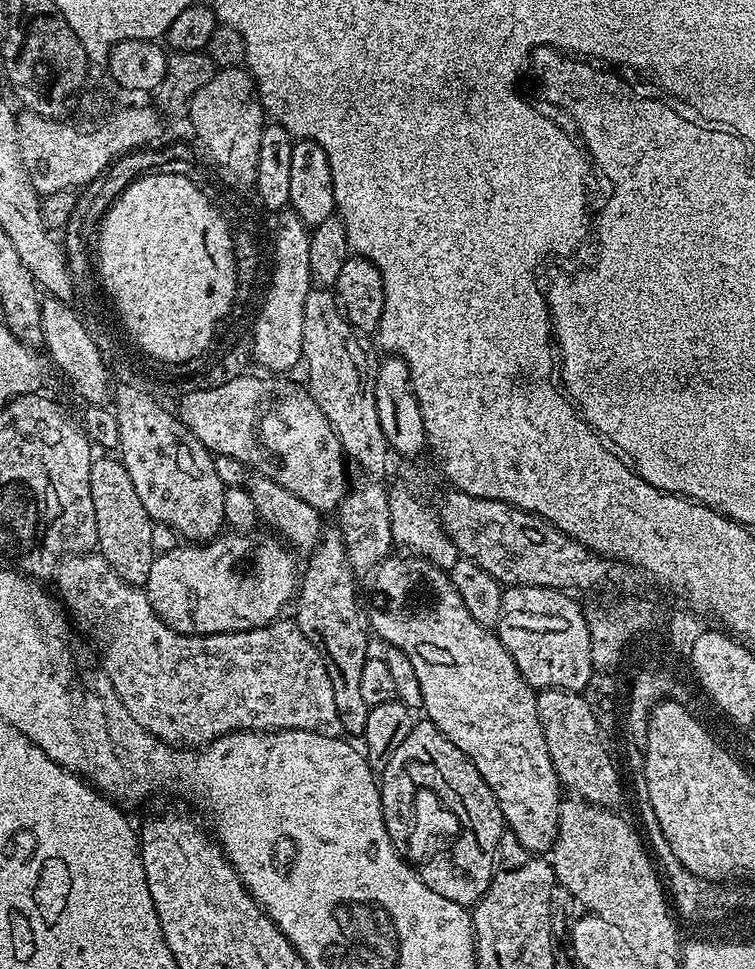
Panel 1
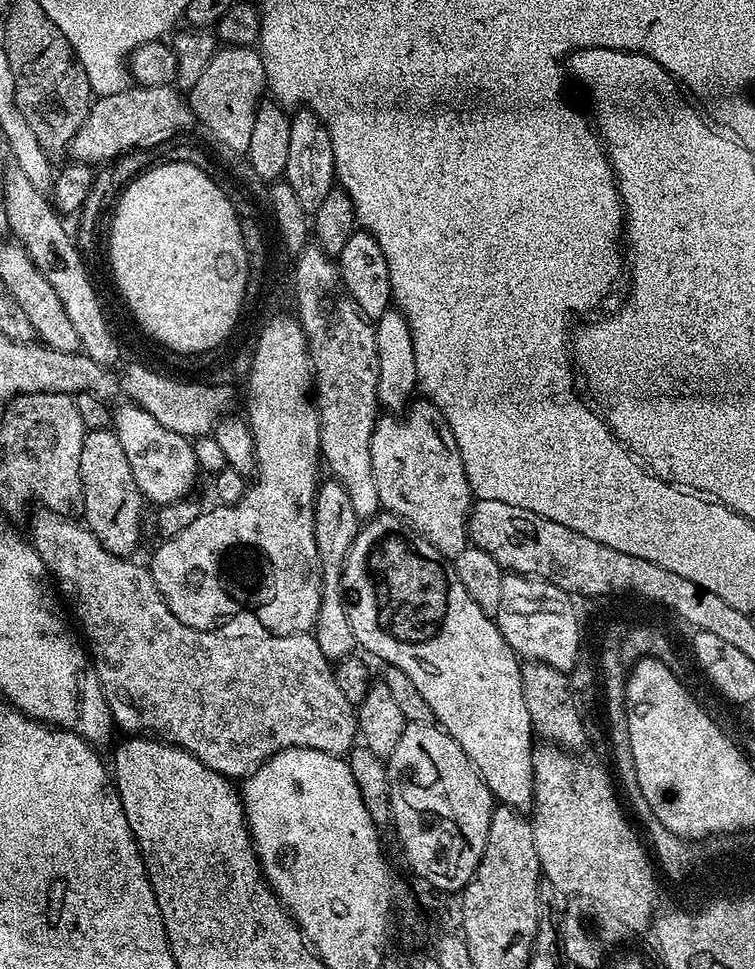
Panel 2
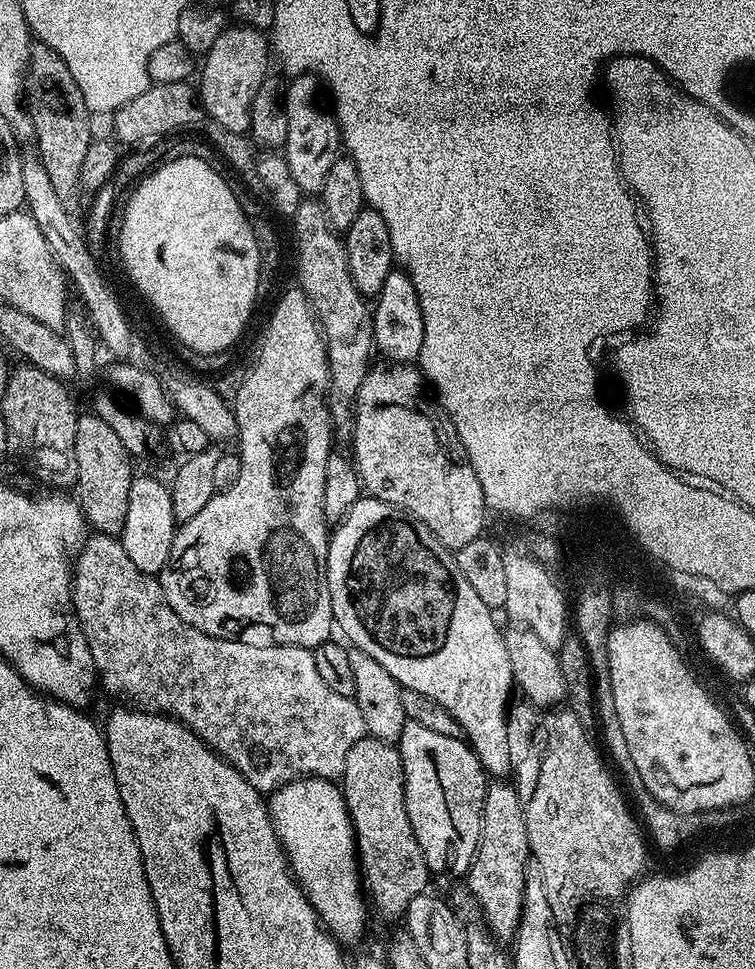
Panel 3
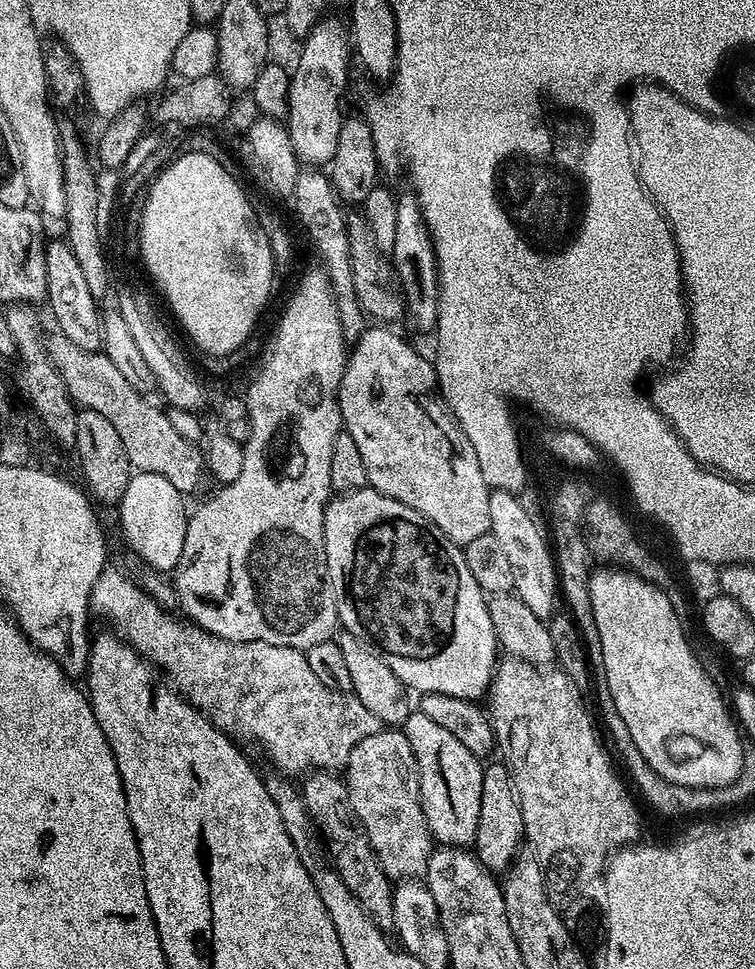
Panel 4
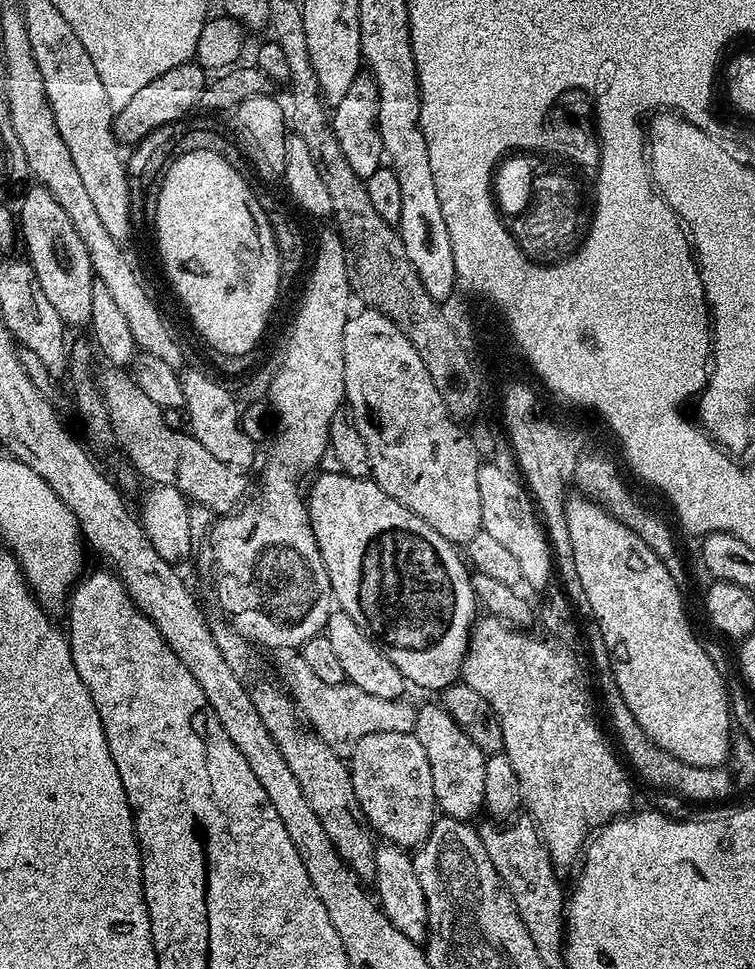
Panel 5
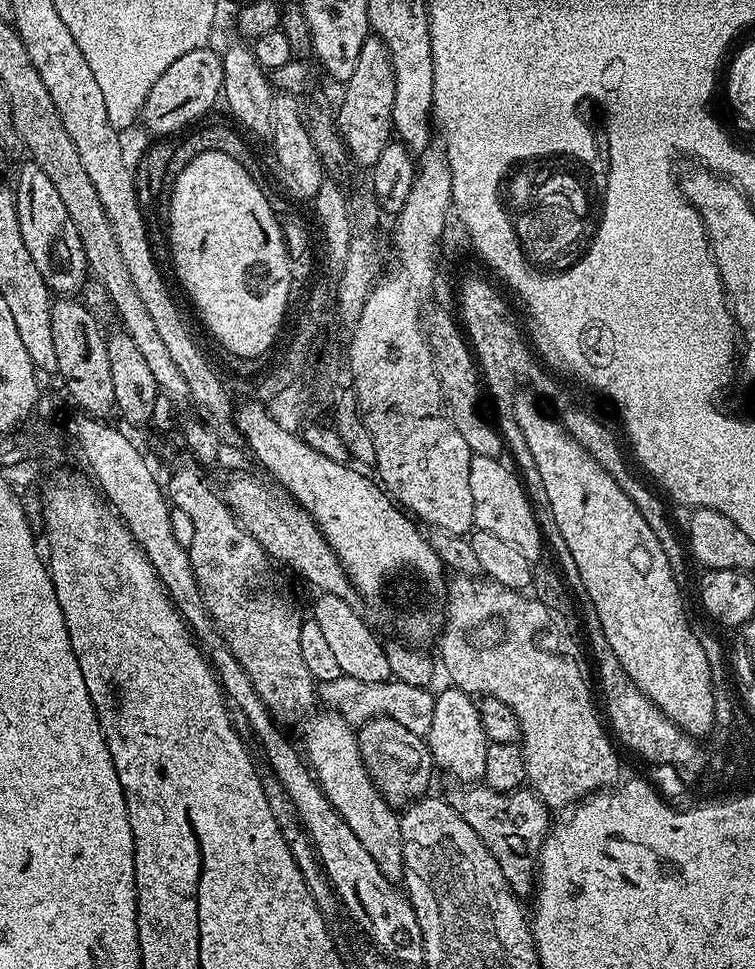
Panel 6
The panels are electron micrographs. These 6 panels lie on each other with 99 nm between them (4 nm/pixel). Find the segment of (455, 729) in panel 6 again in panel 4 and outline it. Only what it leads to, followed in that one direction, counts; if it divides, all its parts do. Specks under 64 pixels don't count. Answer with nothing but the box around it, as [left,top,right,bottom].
[402,710,484,846]

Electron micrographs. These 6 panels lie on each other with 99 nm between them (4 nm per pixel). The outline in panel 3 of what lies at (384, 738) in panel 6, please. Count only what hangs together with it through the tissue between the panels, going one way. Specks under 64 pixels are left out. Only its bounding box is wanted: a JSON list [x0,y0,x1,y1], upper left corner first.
[342,736,430,920]

